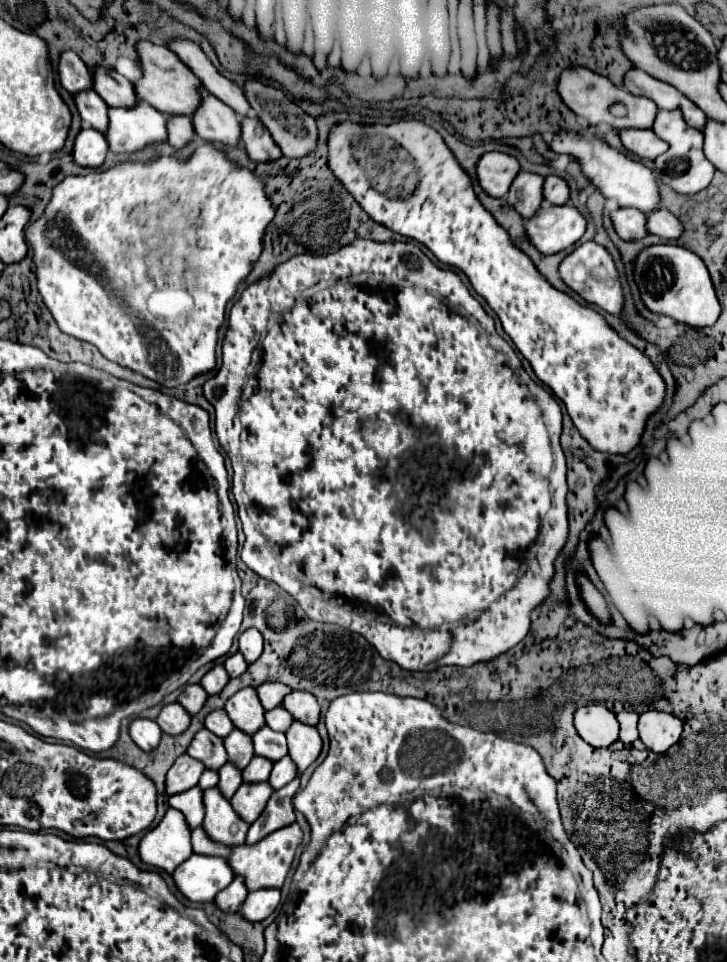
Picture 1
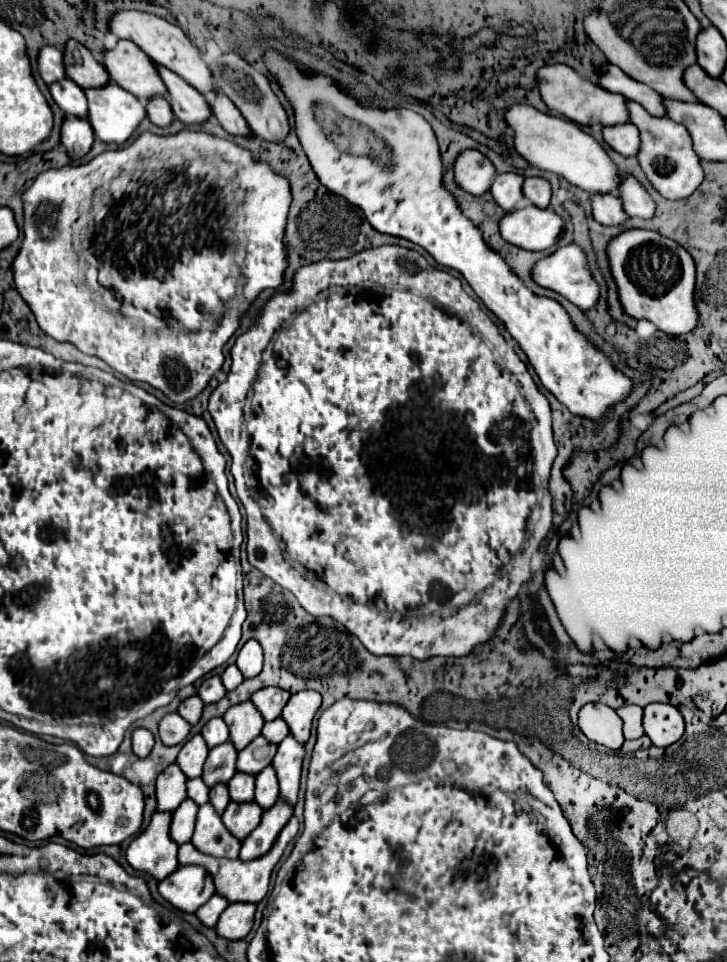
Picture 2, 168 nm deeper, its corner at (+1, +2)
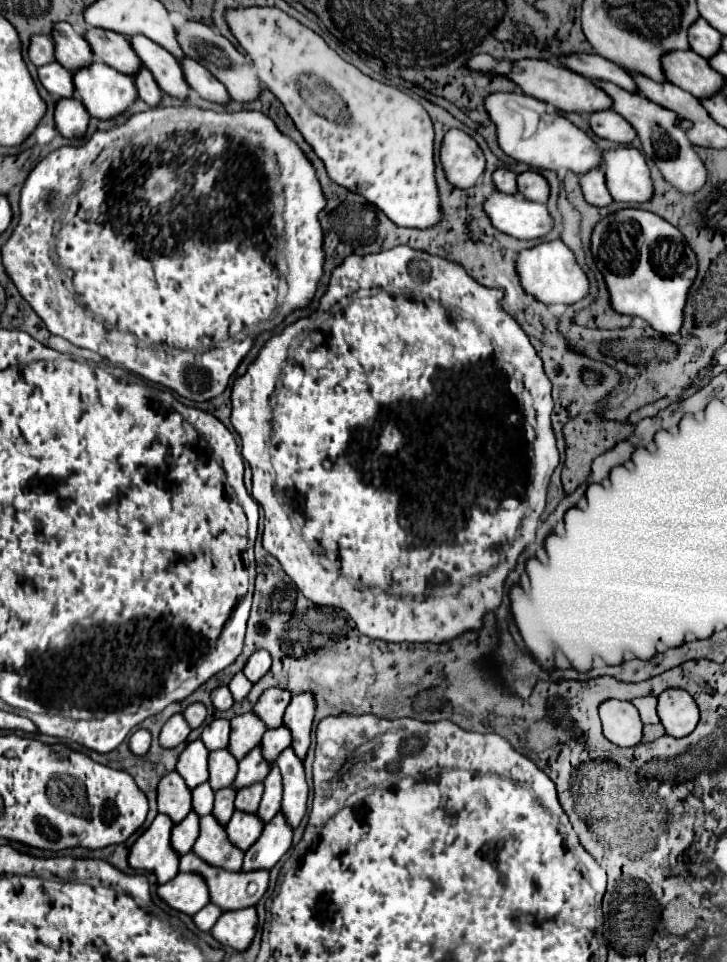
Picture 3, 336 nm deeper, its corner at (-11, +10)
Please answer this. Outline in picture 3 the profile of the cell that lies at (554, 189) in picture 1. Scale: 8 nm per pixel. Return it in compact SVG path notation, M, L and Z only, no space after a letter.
M525 171L519 175L517 179L519 183L519 191L529 199L529 201L537 201L537 203L547 203L549 199L549 183L541 173L535 171Z

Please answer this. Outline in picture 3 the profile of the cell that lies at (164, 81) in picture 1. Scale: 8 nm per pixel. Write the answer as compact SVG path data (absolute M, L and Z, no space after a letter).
M89 29L85 33L85 39L93 47L95 57L103 61L105 65L117 69L119 73L137 75L139 69L143 67L129 37L123 33L105 31L105 29Z

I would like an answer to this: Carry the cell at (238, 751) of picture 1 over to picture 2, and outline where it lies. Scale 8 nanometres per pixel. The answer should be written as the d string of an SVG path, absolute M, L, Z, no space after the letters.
M229 741L213 747L203 765L203 783L207 783L207 787L213 787L215 783L229 783L229 779L235 775L235 763L237 749Z

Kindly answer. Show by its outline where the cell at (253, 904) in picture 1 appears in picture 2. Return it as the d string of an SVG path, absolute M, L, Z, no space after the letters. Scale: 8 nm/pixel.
M231 903L223 915L219 917L219 923L215 925L215 931L219 937L229 941L239 941L247 937L247 933L253 927L253 915L255 905L253 903Z

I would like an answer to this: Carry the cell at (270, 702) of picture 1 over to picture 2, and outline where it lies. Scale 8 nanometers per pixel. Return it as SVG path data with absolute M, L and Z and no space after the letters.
M267 687L267 689L259 689L251 695L253 705L257 707L257 711L261 713L261 717L265 721L273 721L281 715L281 709L285 707L285 703L289 701L289 693L277 687Z

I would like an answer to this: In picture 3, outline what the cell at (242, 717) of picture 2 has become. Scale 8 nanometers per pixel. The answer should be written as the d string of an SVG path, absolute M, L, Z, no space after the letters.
M253 711L233 717L229 751L235 755L235 759L243 759L255 745L261 743L265 731L267 731L265 723Z

